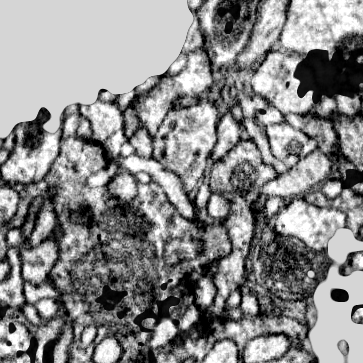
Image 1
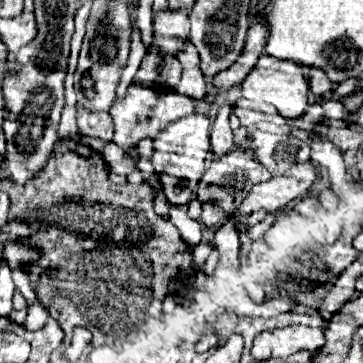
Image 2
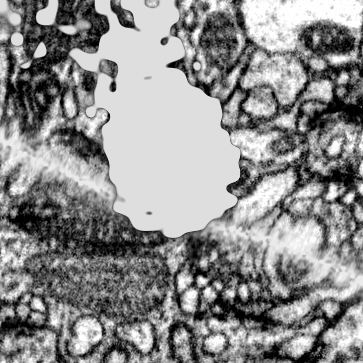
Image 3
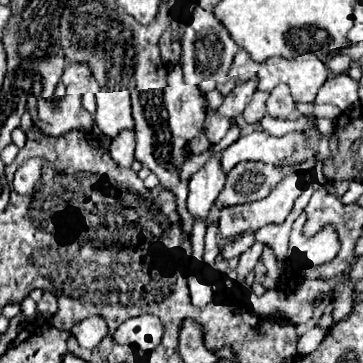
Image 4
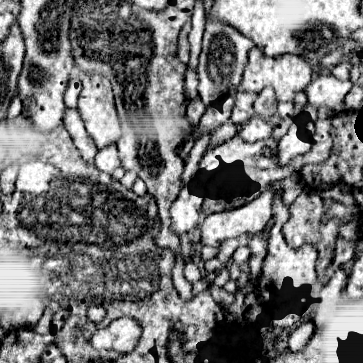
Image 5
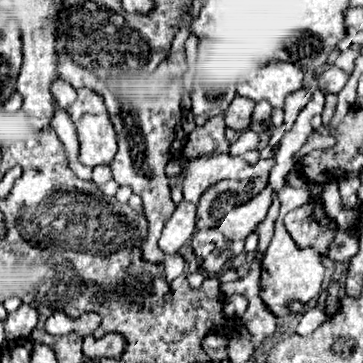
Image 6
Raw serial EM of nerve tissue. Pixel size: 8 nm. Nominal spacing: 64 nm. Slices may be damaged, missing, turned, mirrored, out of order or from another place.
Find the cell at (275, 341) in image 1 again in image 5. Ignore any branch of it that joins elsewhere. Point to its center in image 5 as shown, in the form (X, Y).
(302, 335)

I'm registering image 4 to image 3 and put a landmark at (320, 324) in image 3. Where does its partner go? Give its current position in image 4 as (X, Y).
(330, 320)

